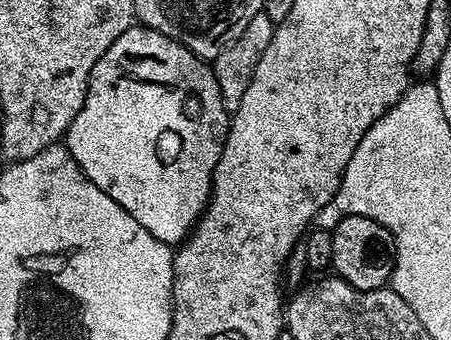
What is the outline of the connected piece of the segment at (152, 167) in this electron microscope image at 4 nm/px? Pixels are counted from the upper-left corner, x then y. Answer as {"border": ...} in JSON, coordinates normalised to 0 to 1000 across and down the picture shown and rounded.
{"border":[[[297,68],[279,91],[271,91],[271,103],[262,103],[262,115],[253,115],[253,126],[244,126],[244,138],[235,138],[226,174],[217,174],[217,185],[208,185],[204,215],[195,224],[195,265],[186,312],[182,326],[173,326],[173,338],[164,338],[164,362],[155,362],[146,394],[146,435],[155,459],[173,479],[180,503],[204,529],[208,550],[235,562],[235,574],[244,574],[244,585],[253,585],[253,597],[262,597],[262,609],[271,609],[282,626],[297,632],[297,644],[306,644],[306,656],[315,656],[315,668],[324,668],[324,679],[333,679],[333,691],[341,691],[341,703],[390,726],[426,682],[461,603],[461,579],[470,568],[475,491],[483,491],[497,412],[506,406],[508,353],[510,335],[497,312],[477,200],[455,171],[430,162],[419,144],[404,138],[404,126],[395,126],[350,91],[328,85],[315,71]]]}

